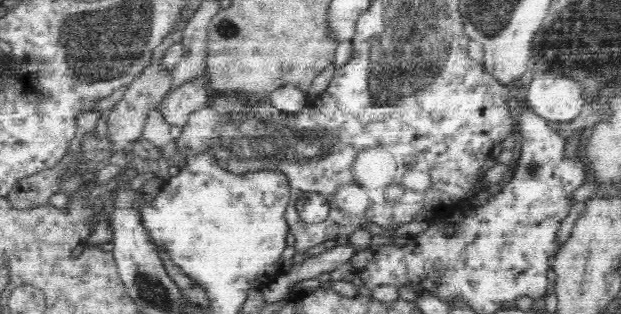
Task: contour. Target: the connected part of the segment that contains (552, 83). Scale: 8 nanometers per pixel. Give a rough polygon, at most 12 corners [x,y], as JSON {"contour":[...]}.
{"contour":[[536,73],[525,104],[548,122],[571,121],[587,104],[565,75]]}

